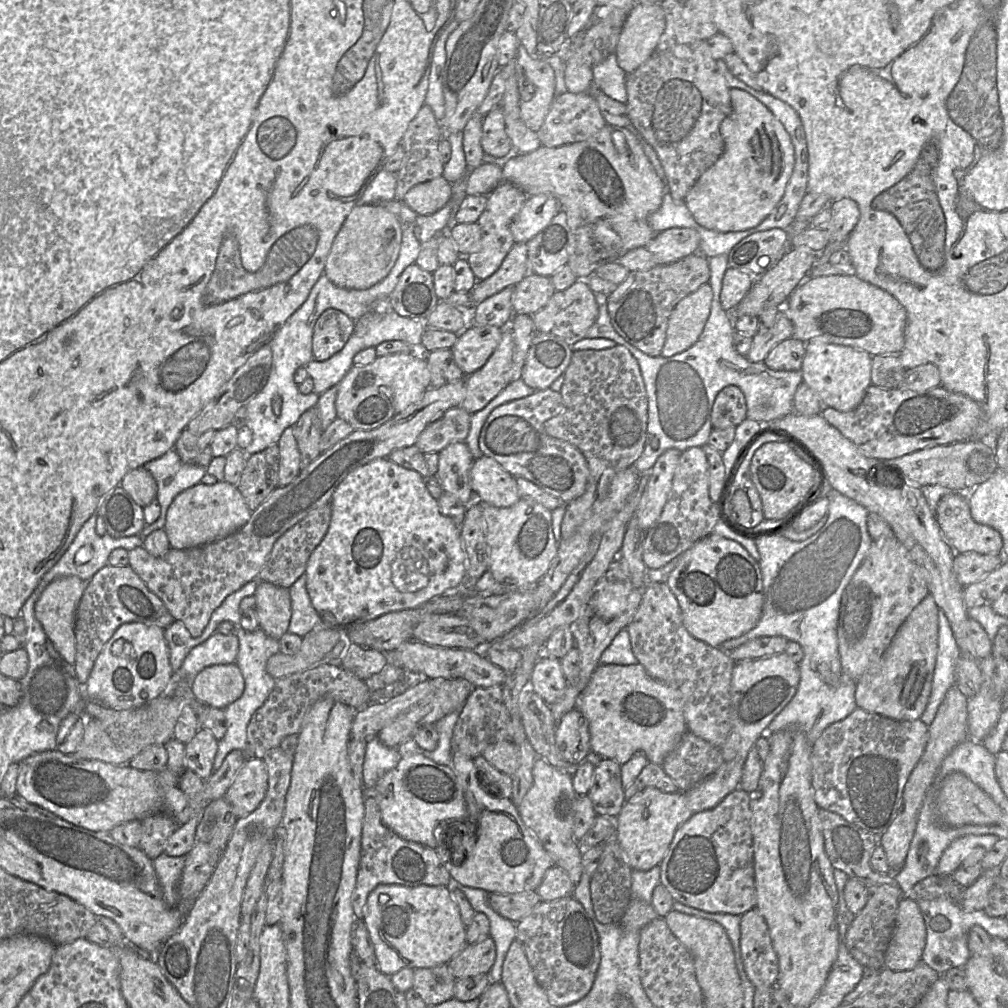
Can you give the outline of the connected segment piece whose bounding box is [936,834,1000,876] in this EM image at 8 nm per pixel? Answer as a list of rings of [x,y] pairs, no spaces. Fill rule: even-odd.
[[[986,834],[966,835],[954,840],[944,850],[936,868],[936,875],[952,875],[974,848],[983,847],[986,851],[990,851],[999,839],[996,835]]]

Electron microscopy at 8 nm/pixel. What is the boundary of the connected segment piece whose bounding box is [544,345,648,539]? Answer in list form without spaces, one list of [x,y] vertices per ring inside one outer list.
[[[620,345],[573,352],[560,393],[563,412],[547,420],[544,429],[549,436],[577,447],[589,469],[584,493],[565,504],[561,539],[567,539],[605,499],[614,476],[631,467],[642,455],[647,437],[648,398],[638,361]]]

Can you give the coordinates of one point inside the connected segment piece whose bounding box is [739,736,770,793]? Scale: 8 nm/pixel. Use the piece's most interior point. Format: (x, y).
(754, 764)

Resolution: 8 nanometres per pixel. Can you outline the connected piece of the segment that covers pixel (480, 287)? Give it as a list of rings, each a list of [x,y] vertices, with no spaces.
[[[515,243],[498,270],[488,278],[476,282],[470,292],[472,305],[480,304],[506,287],[515,286],[528,273],[530,272],[527,245],[526,243]]]

